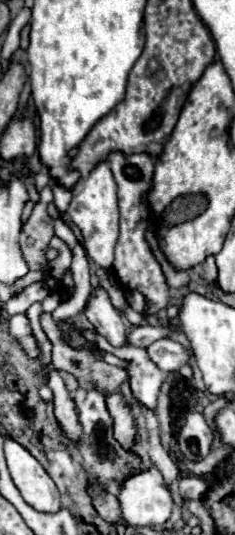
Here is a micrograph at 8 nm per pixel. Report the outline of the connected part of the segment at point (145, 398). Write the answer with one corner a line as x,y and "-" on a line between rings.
78,329
78,333
103,351
114,354
120,359
126,359
130,363
128,373
130,373
130,389
132,389
134,397
140,403
148,405
150,409
156,407
158,389
160,389
166,375
148,359
146,349
138,349
132,345
113,347
106,338
95,330

